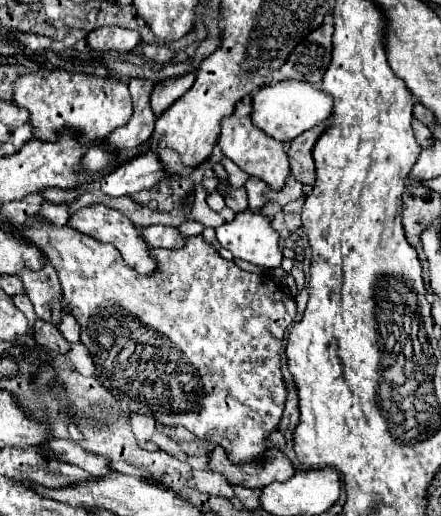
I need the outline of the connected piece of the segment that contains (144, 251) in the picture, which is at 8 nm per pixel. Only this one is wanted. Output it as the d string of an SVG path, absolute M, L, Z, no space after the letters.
M90 205L90 207L84 207L80 211L76 211L70 221L68 221L68 227L84 233L84 235L90 235L94 237L96 241L100 243L110 243L114 245L120 253L122 253L122 259L126 261L126 265L130 265L132 269L136 269L140 275L148 275L156 269L156 263L154 259L150 257L148 253L148 247L140 235L138 229L134 229L134 225L130 223L130 219L126 219L122 213L106 207L106 205Z

